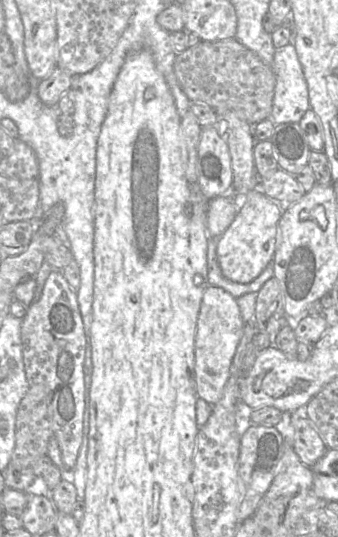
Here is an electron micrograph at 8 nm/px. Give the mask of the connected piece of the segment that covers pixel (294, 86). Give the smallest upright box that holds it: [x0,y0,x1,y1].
[270,43,311,125]

